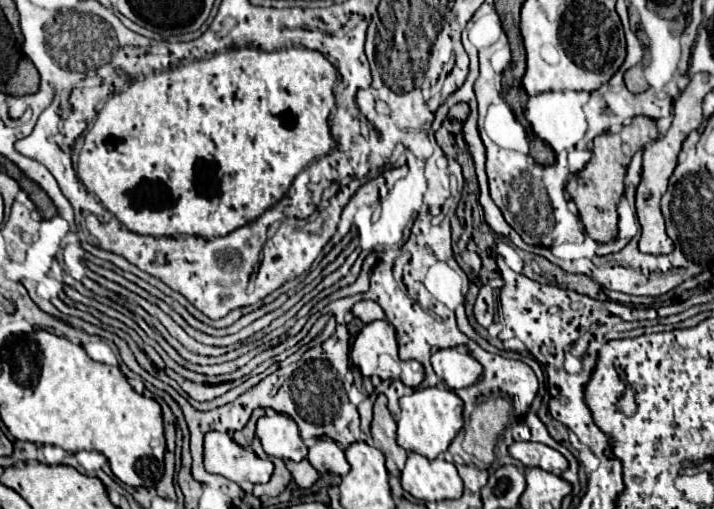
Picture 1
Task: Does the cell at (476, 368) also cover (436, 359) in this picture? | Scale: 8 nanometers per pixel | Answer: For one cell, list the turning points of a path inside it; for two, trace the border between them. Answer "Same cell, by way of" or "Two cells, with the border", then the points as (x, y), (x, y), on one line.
Same cell, by way of (443, 355)

